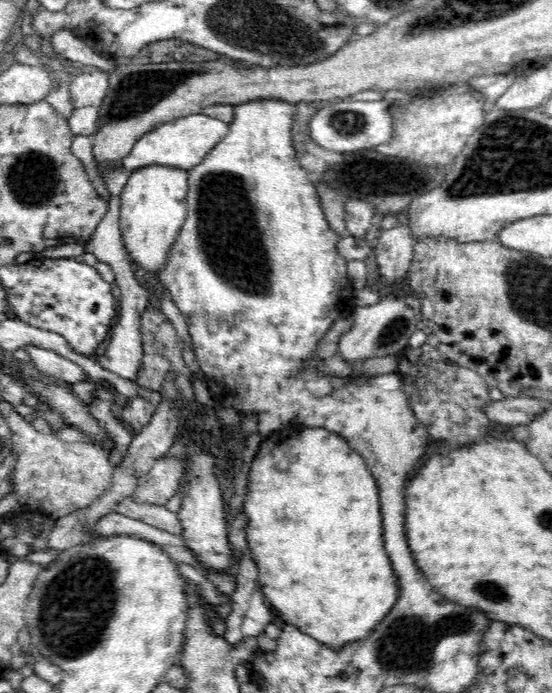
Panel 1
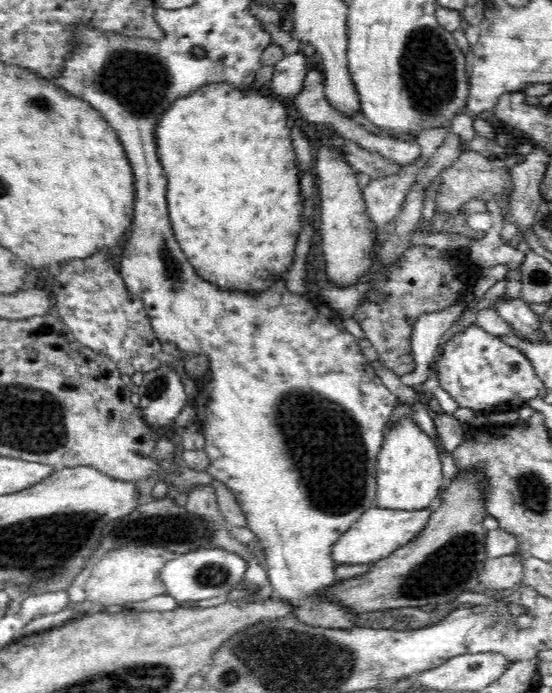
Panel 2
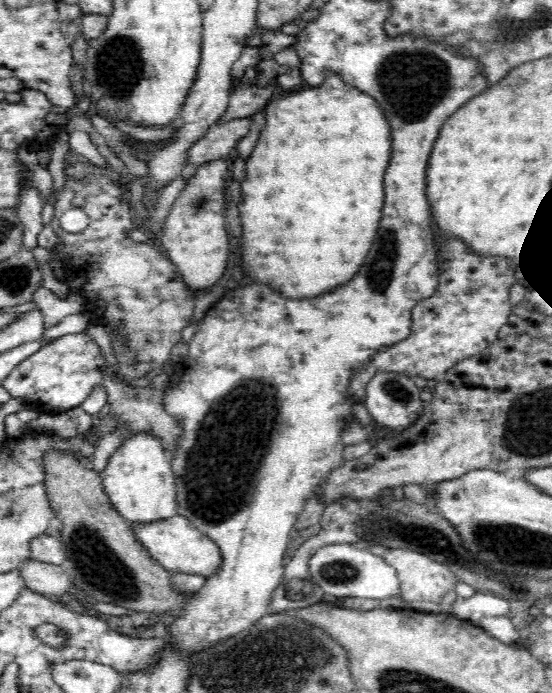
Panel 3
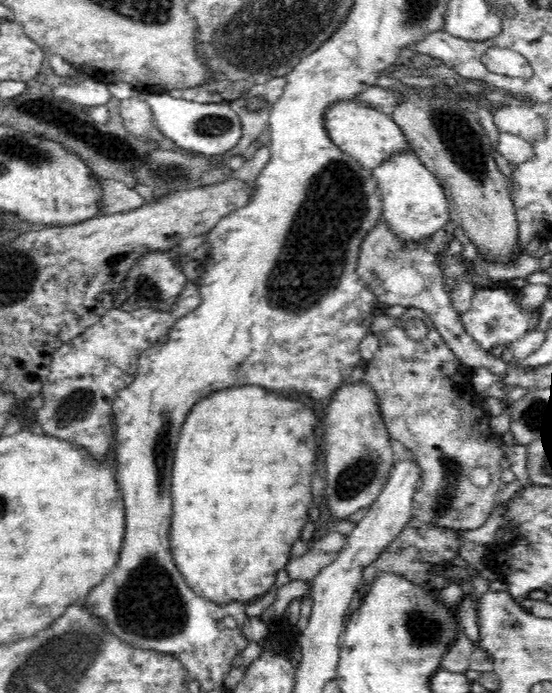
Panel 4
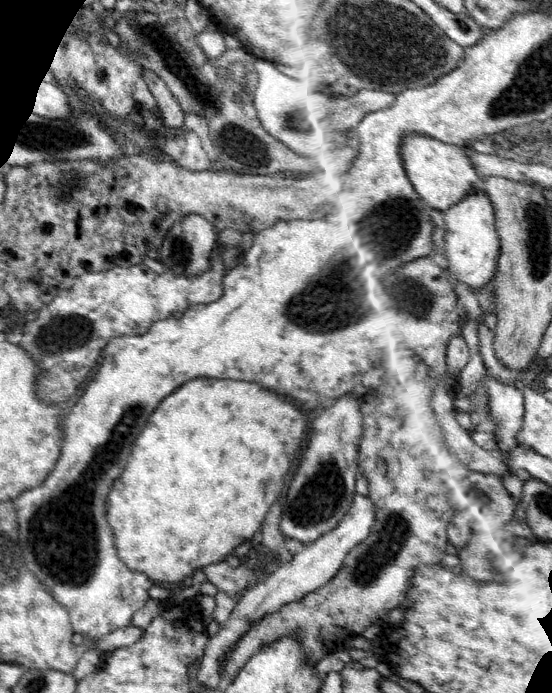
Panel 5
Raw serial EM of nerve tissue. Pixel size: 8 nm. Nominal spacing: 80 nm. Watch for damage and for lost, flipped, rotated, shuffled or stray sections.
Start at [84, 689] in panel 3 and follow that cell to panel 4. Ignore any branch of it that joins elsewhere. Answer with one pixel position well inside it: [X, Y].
[463, 20]

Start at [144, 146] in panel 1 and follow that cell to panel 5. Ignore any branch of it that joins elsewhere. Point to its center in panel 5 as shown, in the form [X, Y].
[440, 170]

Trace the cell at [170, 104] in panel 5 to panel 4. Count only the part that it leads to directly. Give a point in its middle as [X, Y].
[115, 197]

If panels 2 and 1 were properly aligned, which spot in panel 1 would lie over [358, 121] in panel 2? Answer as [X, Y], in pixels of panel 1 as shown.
[172, 559]

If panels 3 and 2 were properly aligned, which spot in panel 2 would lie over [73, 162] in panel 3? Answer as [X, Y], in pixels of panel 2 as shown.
[474, 164]

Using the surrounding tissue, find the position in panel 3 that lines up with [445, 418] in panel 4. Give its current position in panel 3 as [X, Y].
[106, 278]

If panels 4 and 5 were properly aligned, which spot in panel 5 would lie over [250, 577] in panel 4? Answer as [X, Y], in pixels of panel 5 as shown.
[172, 562]

